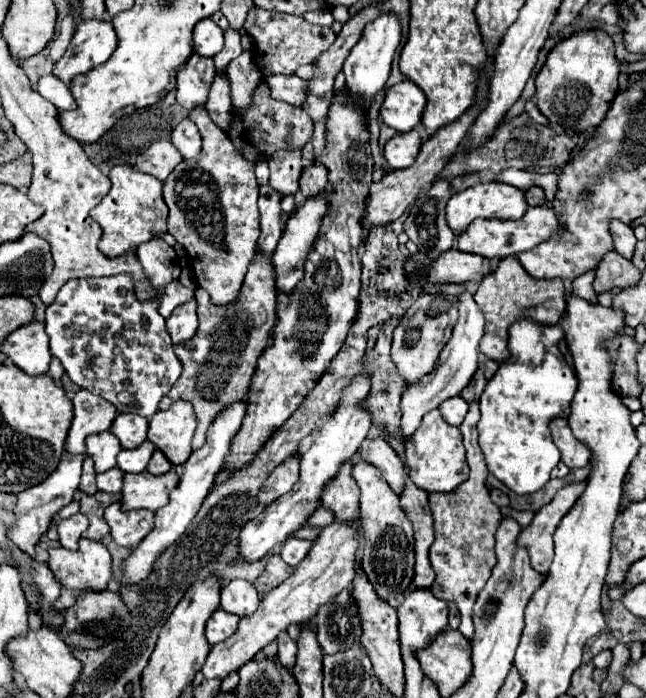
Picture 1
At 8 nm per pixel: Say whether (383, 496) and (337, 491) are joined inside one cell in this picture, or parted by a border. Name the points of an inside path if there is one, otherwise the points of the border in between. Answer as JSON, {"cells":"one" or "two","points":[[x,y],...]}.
{"cells":"two","points":[[354,460],[351,475],[352,478],[354,478],[354,480],[356,481],[358,488],[360,489],[359,521]]}

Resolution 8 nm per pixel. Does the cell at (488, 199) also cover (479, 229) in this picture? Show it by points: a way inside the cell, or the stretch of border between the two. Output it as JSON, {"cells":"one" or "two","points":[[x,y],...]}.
{"cells":"two","points":[[457,237],[463,234],[474,220],[517,220],[524,216],[527,207]]}

